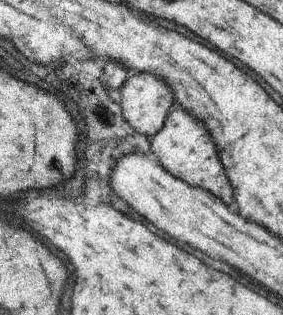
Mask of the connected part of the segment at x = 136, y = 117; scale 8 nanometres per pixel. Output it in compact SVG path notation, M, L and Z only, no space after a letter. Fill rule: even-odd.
M132 73L115 97L125 121L148 138L159 133L174 104L171 88L155 74Z

